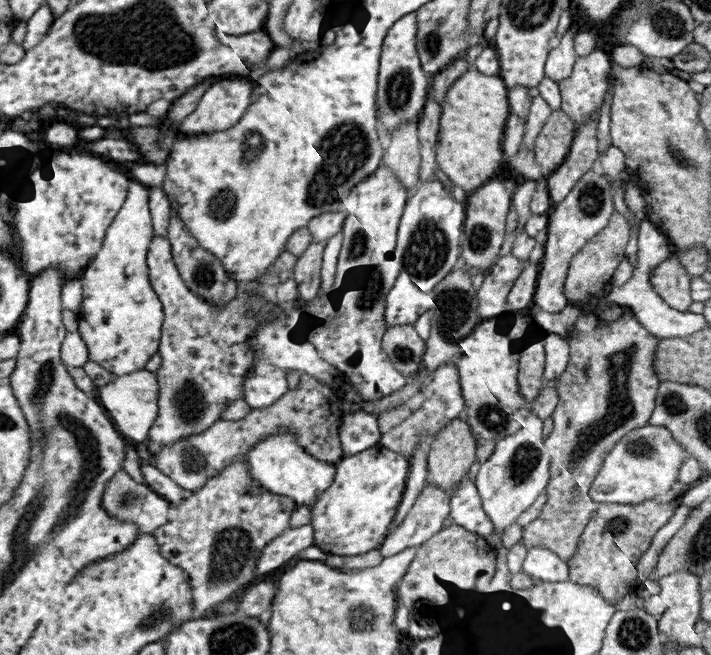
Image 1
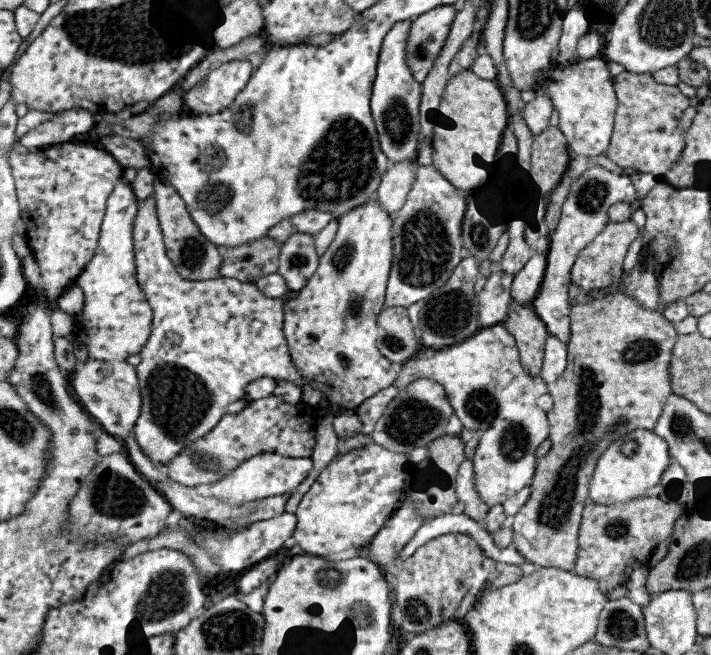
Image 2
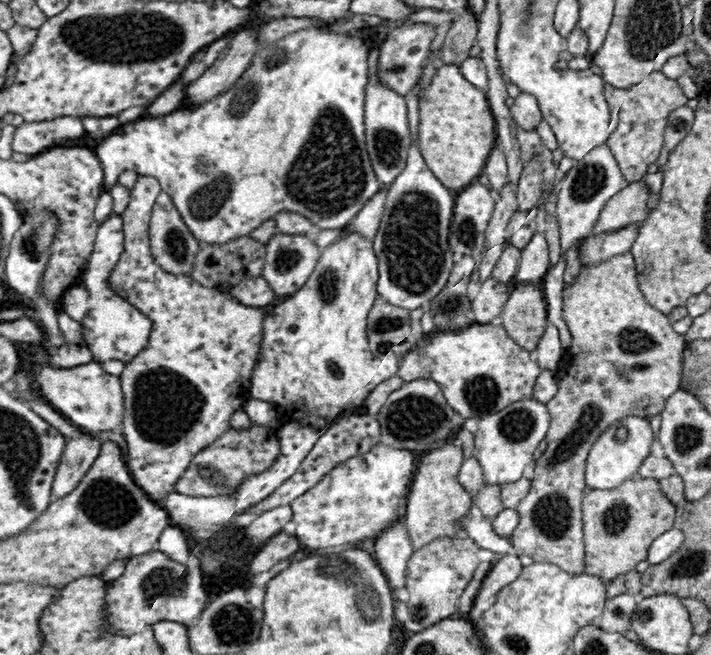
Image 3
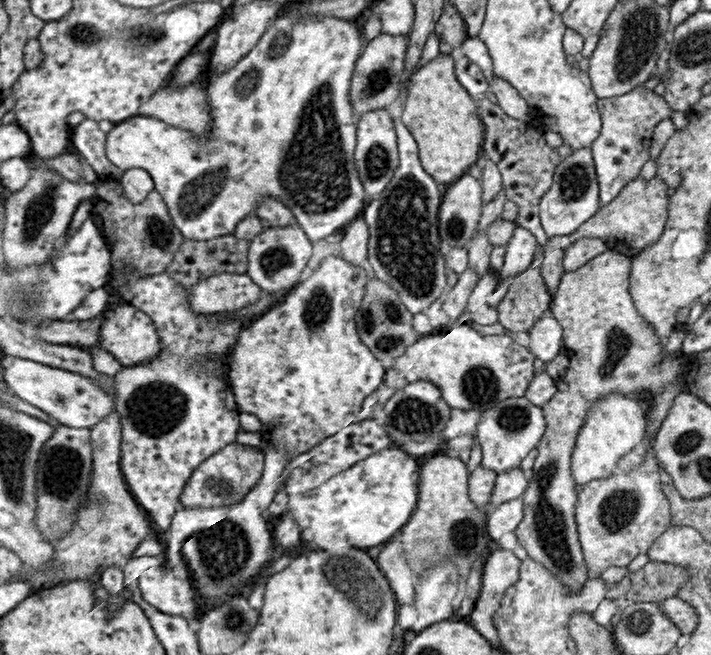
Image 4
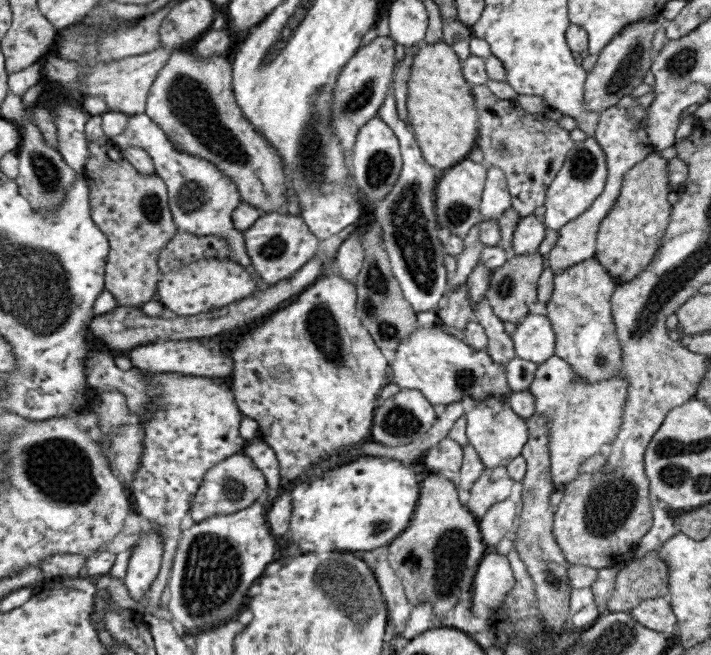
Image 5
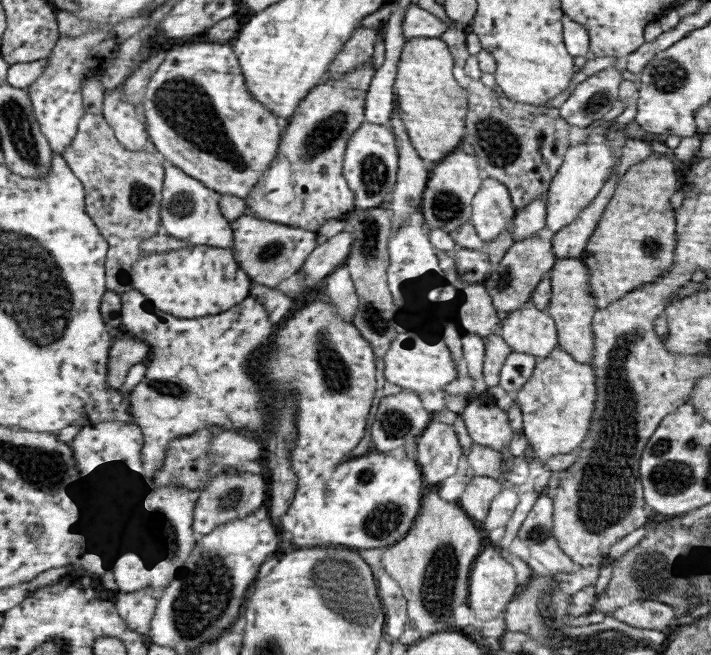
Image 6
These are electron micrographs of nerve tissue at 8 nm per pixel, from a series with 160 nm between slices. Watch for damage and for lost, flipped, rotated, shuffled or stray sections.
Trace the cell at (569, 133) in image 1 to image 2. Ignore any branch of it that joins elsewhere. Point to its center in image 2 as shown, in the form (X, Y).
(550, 161)

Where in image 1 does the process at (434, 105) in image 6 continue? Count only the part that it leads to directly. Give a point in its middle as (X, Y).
(474, 115)

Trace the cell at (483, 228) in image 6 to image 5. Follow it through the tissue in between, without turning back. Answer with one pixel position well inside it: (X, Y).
(497, 201)

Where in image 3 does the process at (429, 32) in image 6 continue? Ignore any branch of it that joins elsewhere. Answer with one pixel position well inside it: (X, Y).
(380, 1)

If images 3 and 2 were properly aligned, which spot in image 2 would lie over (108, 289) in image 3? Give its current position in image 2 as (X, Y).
(113, 284)

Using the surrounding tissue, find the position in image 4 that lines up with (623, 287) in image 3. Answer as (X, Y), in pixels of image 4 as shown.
(625, 286)

